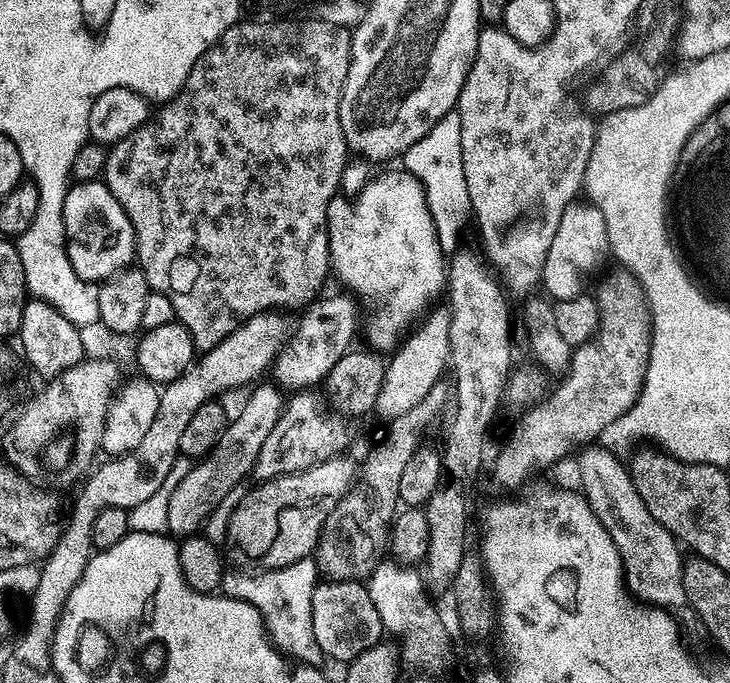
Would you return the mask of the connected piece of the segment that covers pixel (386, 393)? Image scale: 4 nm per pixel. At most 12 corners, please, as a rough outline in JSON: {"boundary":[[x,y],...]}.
{"boundary":[[430,312],[385,363],[375,411],[387,421],[445,375],[452,313]]}

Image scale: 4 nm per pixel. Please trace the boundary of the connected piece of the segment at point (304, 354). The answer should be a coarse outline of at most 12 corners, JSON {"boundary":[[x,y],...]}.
{"boundary":[[348,296],[303,309],[274,380],[311,389],[351,349],[358,308]]}

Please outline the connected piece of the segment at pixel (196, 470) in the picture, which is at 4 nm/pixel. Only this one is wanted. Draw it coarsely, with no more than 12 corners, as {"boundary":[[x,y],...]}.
{"boundary":[[255,385],[207,456],[168,495],[167,529],[193,535],[255,469],[286,407]]}

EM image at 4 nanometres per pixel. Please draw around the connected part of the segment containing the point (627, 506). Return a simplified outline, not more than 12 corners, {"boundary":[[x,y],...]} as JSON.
{"boundary":[[579,449],[584,499],[637,601],[684,608],[685,557],[629,465]]}

